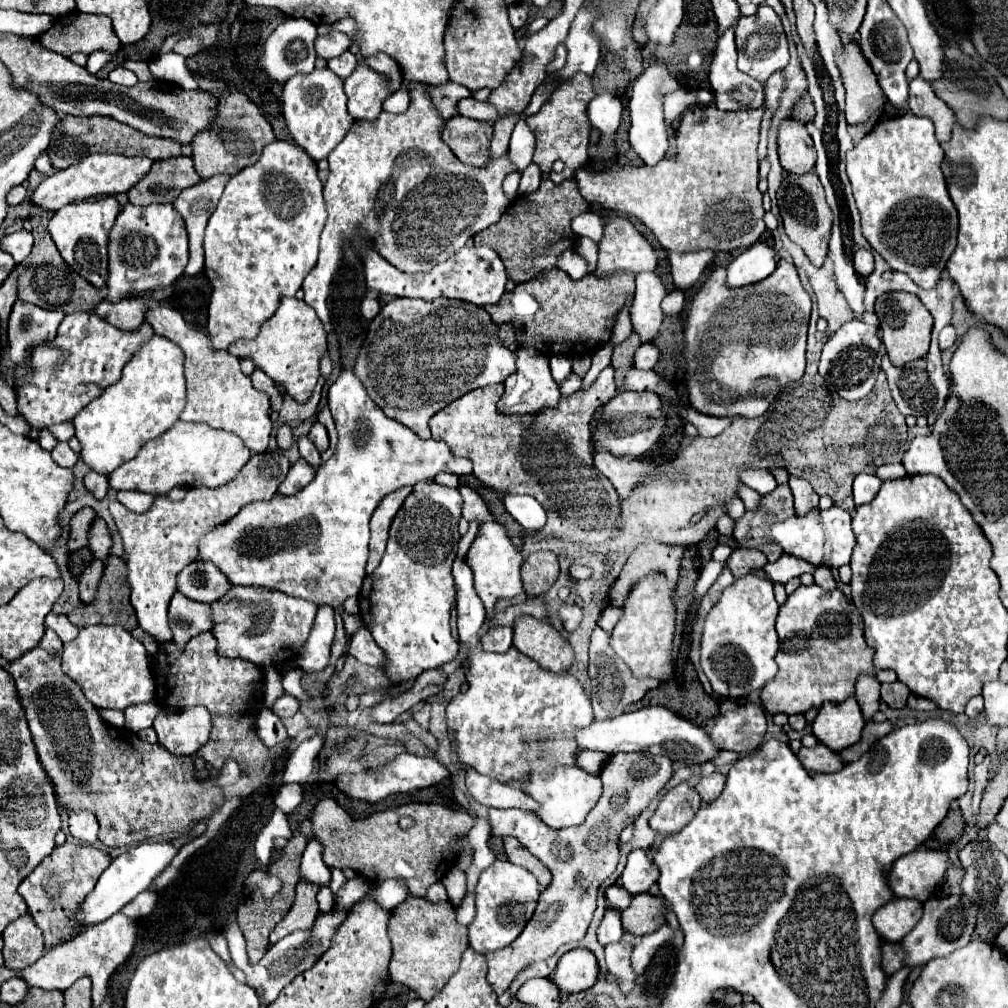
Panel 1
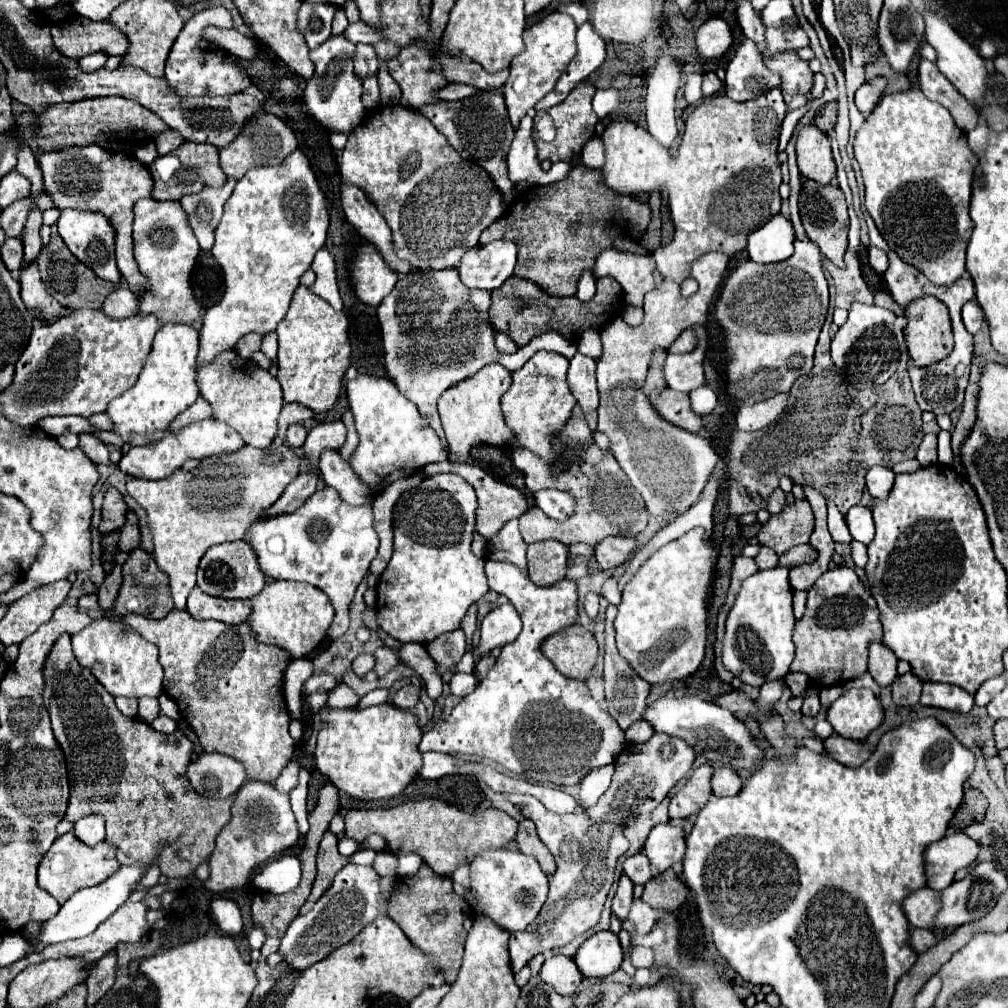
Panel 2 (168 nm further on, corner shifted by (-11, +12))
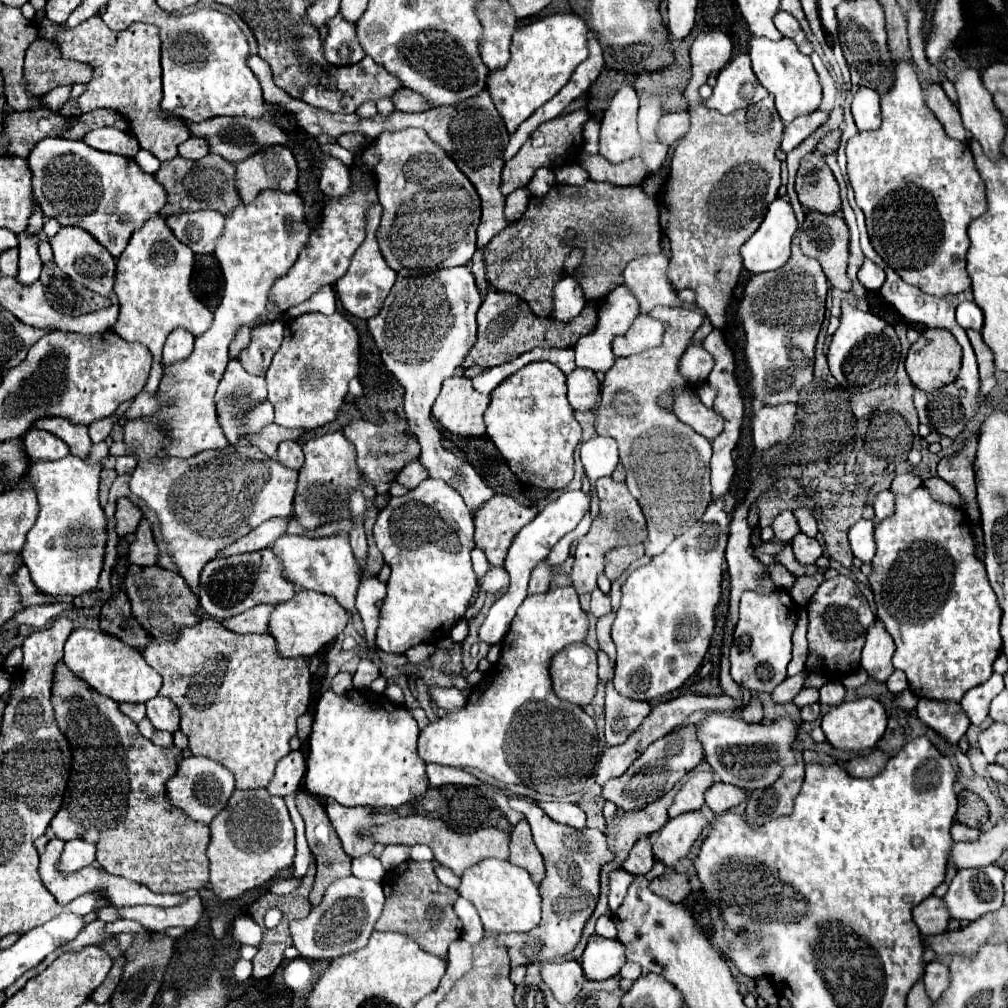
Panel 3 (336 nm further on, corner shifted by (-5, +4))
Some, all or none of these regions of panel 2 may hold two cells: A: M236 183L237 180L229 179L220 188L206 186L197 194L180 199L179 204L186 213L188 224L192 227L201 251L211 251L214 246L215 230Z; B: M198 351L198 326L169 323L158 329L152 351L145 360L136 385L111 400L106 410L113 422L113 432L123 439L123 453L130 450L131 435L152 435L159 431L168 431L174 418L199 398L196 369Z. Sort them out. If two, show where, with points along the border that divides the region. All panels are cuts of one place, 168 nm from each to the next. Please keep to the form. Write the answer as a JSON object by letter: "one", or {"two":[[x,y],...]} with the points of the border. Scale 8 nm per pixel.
{"A":"one","B":"one"}

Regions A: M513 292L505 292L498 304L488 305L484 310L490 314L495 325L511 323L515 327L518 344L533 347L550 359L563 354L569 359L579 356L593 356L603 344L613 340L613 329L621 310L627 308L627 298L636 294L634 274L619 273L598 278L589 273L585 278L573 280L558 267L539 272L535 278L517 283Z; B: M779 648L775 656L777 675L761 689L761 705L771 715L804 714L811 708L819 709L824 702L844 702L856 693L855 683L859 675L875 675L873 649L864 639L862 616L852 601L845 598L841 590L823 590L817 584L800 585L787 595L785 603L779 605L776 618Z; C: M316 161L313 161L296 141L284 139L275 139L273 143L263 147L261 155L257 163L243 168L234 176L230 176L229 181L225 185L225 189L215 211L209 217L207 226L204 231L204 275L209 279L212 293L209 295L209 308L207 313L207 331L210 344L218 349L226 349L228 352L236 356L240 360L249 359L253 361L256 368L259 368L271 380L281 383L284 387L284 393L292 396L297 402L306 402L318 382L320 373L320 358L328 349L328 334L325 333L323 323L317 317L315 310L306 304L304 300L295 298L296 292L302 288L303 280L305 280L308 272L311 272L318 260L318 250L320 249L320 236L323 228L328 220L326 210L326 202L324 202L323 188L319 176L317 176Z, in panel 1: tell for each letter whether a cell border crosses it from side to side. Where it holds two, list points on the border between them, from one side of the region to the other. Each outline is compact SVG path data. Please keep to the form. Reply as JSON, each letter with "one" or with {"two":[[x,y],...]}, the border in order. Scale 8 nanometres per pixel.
{"A":"one","B":"one","C":{"two":[[294,297],[285,296],[274,313],[259,327],[254,337],[237,338],[225,348]]}}

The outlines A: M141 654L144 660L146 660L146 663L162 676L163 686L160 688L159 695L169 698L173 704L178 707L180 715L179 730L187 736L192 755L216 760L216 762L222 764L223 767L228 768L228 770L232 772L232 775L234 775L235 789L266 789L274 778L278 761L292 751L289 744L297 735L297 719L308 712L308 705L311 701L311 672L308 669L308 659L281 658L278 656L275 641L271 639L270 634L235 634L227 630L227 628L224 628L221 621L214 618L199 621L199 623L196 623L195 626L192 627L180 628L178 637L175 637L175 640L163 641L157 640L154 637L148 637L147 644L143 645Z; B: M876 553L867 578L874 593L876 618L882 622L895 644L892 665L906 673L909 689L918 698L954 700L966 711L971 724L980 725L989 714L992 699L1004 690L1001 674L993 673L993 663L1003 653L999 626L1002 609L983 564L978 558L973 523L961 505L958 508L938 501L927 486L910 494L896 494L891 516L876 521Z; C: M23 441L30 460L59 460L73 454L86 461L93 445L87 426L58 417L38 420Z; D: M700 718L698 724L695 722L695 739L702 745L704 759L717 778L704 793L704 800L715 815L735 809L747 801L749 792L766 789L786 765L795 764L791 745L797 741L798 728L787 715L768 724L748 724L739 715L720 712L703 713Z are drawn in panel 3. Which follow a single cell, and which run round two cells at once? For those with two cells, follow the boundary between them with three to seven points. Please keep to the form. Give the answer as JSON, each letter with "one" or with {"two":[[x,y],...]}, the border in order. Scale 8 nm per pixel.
{"A":"one","B":{"two":[[992,672],[982,683],[972,687],[959,702]]},"C":{"two":[[33,427],[44,429],[53,435],[57,435],[66,444],[71,453]]},"D":{"two":[[717,780],[732,783],[748,792]]}}

